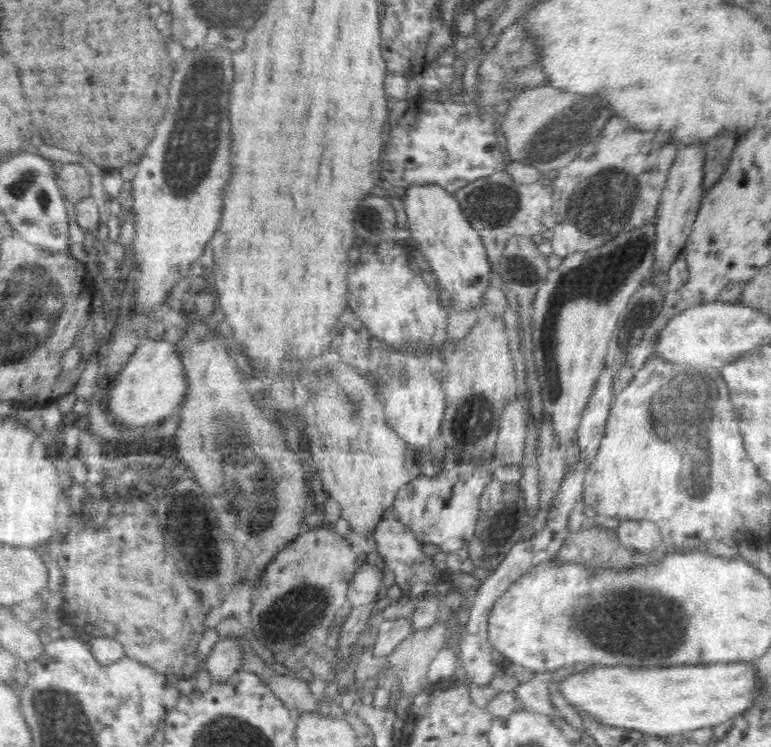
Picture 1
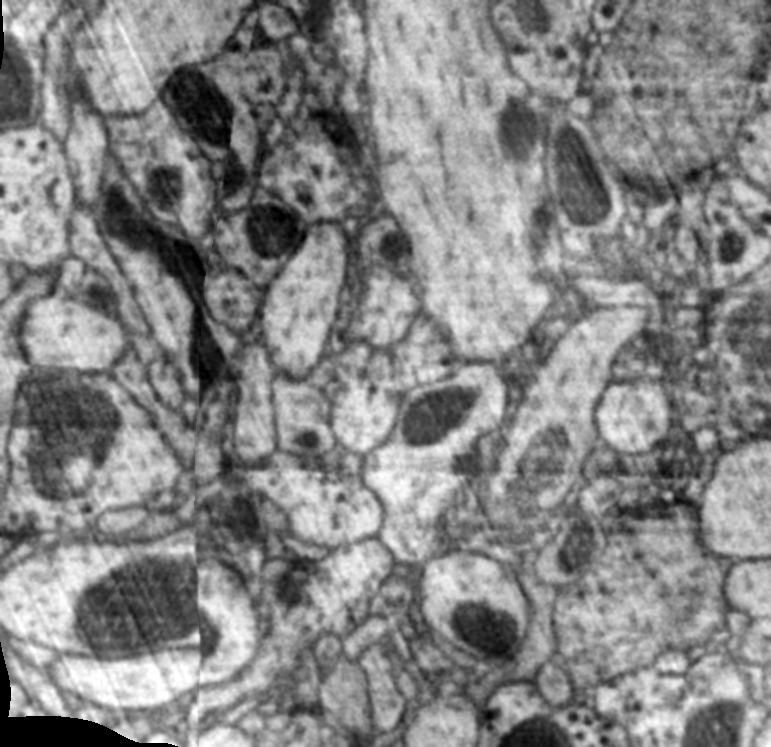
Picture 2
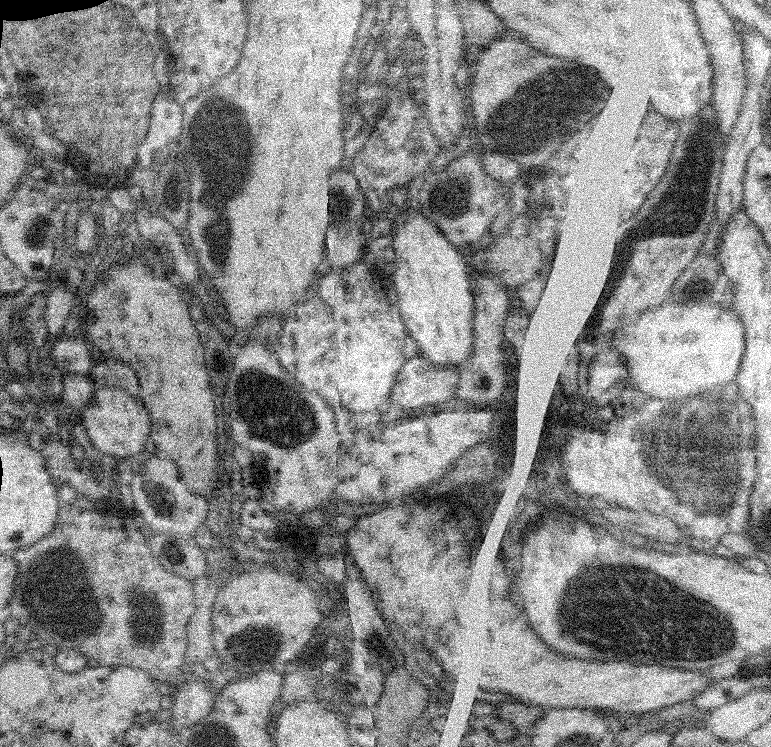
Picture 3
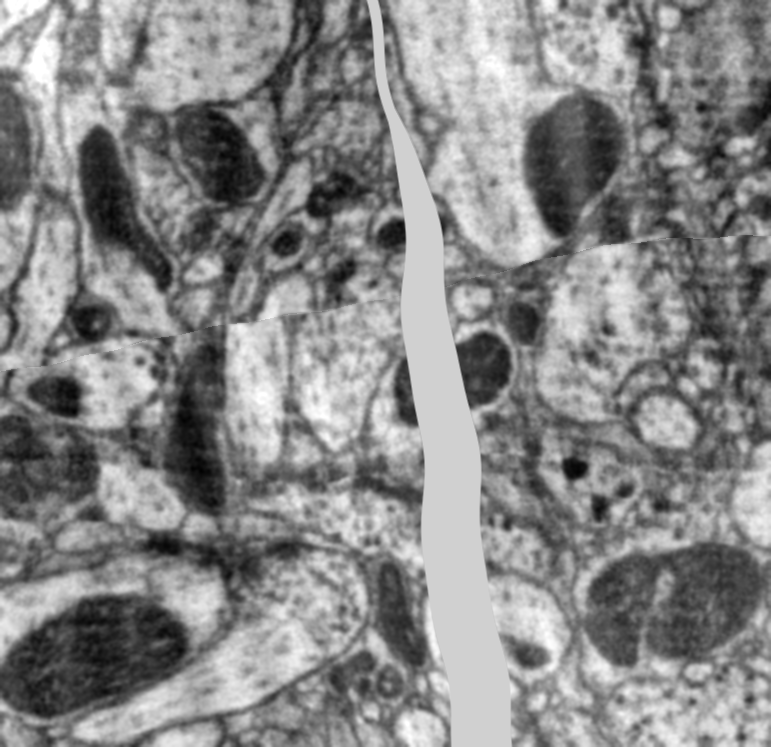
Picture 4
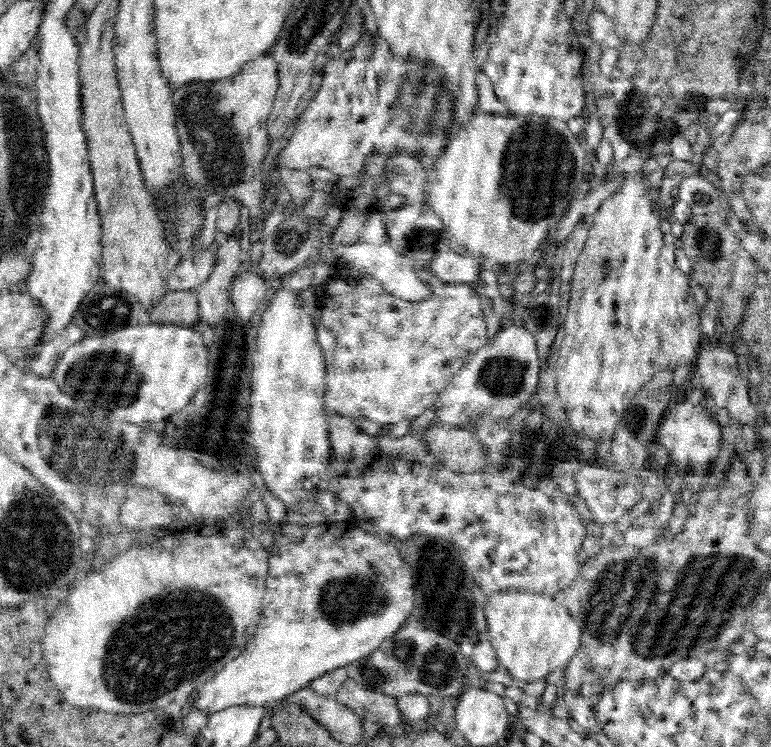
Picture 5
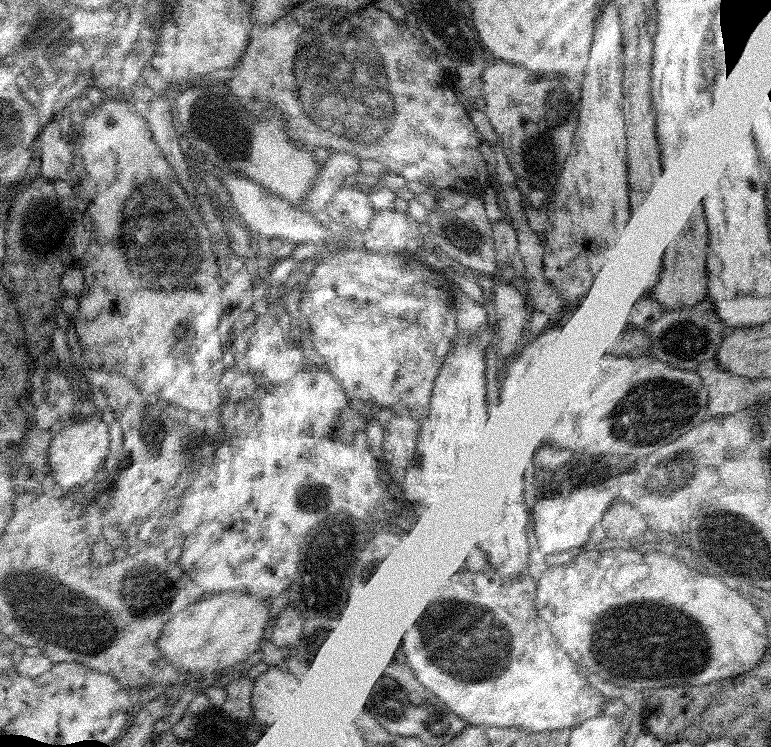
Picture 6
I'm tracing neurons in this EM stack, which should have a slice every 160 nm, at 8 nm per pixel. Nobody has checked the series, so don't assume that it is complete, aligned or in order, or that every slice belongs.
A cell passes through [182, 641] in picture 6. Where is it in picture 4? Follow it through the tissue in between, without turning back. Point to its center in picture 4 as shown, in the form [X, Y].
[514, 623]

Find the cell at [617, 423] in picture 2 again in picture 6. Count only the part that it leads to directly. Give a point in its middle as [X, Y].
[78, 454]

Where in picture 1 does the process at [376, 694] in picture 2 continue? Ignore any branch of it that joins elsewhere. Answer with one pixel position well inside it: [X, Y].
[390, 635]

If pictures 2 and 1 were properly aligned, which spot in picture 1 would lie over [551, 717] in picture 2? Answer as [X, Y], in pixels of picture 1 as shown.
[217, 719]

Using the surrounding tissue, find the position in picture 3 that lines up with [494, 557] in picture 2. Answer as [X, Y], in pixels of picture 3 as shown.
[251, 563]

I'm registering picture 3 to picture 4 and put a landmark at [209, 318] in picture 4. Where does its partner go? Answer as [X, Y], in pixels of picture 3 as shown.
[517, 284]

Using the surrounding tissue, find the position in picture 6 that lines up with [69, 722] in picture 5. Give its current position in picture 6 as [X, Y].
[762, 684]

